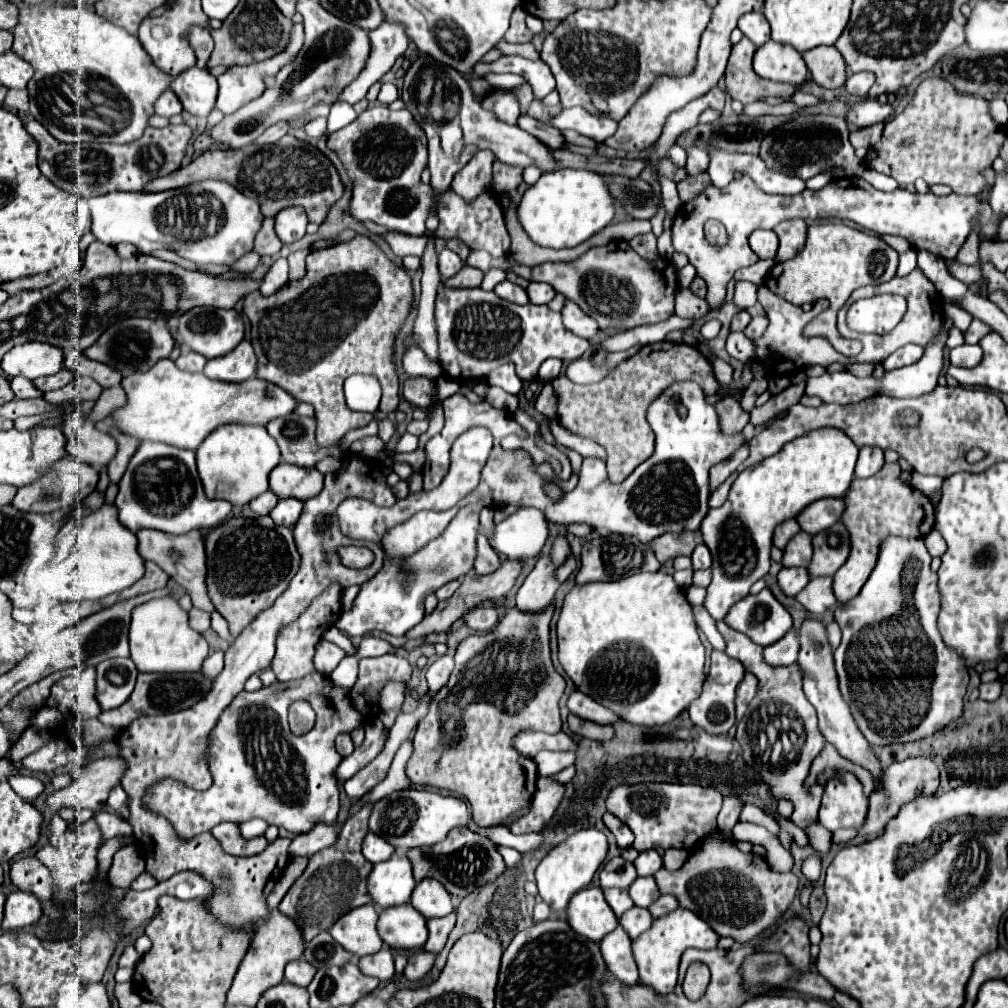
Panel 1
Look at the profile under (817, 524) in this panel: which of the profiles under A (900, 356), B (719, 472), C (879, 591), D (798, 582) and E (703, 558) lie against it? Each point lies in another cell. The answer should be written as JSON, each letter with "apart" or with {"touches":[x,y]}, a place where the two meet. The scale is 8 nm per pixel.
{"A":"apart","B":"apart","C":"apart","D":"apart","E":"apart"}

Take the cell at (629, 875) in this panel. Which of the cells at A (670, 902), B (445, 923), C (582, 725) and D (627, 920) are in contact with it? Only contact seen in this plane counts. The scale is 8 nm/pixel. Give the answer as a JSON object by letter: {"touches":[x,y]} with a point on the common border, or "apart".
{"A":"apart","B":"apart","C":"apart","D":"apart"}

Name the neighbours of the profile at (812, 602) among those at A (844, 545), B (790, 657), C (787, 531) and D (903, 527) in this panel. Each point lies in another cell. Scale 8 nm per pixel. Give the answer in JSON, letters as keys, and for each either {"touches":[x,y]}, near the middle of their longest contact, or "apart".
{"A":{"touches":[820,576]},"B":"apart","C":"apart","D":{"touches":[833,591]}}

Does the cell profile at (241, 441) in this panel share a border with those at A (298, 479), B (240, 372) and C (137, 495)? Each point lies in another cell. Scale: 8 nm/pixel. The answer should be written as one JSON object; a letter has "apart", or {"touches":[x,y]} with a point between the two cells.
{"A":{"touches":[270,472]},"B":"apart","C":{"touches":[206,494]}}

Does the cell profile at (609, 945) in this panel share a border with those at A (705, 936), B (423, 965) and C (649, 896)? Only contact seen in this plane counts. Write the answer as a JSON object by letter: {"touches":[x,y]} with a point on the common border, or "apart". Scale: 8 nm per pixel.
{"A":{"touches":[635,961]},"B":"apart","C":"apart"}

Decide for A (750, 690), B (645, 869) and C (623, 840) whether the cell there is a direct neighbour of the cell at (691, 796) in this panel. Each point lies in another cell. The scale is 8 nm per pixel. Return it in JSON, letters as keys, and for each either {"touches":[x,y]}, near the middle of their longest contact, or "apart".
{"A":"apart","B":{"touches":[651,848]},"C":{"touches":[625,824]}}

